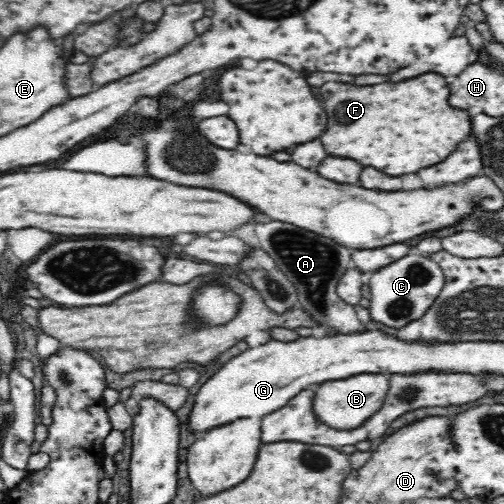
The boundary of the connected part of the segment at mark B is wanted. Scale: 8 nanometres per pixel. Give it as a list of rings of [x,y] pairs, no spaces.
[[[362,374],[362,376],[350,376],[346,380],[324,382],[315,387],[314,412],[320,420],[324,420],[332,428],[346,431],[358,429],[364,420],[368,420],[374,412],[380,410],[388,394],[388,386],[390,380],[386,374]]]

